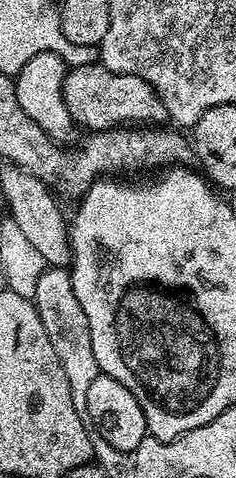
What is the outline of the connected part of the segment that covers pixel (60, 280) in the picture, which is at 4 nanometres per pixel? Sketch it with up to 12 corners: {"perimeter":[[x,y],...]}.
{"perimeter":[[69,269],[43,270],[32,301],[78,414],[100,371]]}

